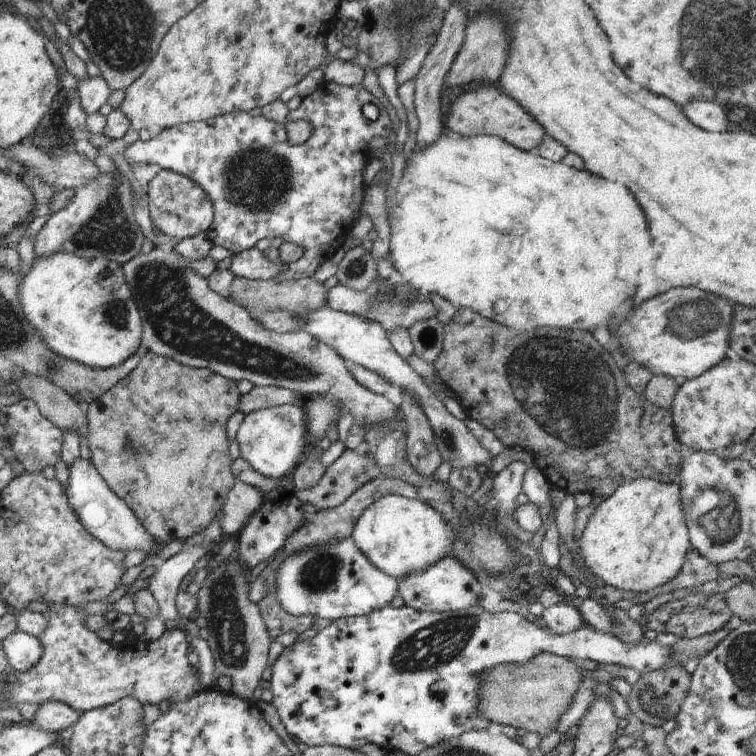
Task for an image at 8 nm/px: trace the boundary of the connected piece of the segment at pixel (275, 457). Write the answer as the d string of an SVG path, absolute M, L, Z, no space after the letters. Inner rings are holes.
M301 404L278 405L252 411L244 417L236 433L241 457L268 478L284 477L304 460L308 452L305 412Z

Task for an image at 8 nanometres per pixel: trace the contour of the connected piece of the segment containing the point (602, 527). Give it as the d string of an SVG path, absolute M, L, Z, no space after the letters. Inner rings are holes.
M636 478L621 484L590 516L581 539L584 562L605 584L632 593L646 593L676 578L686 553L692 549L686 526L680 487L677 483L664 484L647 478Z

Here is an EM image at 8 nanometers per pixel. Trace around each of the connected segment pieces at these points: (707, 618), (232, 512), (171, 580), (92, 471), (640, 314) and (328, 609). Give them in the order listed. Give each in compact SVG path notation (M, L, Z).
M683 610L672 615L666 623L666 632L680 639L693 639L709 635L725 627L733 616L718 613L706 613L702 610Z
M237 480L232 490L228 493L224 506L215 516L222 530L226 534L240 532L246 521L270 495L278 495L281 490L264 494L260 489Z
M203 545L192 547L176 553L166 561L156 563L154 573L148 577L147 588L159 606L160 618L163 620L179 620L182 624L184 618L176 610L175 598L184 580L184 576L192 570L194 564L205 555L208 555Z
M80 458L69 466L69 470L69 484L68 489L65 490L68 504L84 528L94 538L112 550L122 551L126 554L132 550L142 550L142 552L146 552L147 556L155 557L161 551L162 548L155 543L155 538L140 524L135 512L132 512L126 503L108 488L91 462Z
M676 288L676 290L667 290L664 294L656 295L645 303L635 302L632 308L630 308L628 319L620 326L619 335L622 348L624 348L623 350L626 350L626 354L630 356L632 362L636 362L639 365L646 367L654 375L664 375L673 379L695 379L697 376L700 376L702 373L715 367L721 360L724 360L724 357L727 357L726 350L731 347L729 345L731 326L728 324L733 314L733 308L731 306L732 303L727 299L716 298L716 296L712 296L712 294L708 294L708 292L702 292L702 290L698 290L698 288L680 288L680 290Z
M352 537L294 553L280 565L276 577L277 599L294 616L313 616L336 621L359 617L387 607L398 595L398 581L376 568L358 550Z

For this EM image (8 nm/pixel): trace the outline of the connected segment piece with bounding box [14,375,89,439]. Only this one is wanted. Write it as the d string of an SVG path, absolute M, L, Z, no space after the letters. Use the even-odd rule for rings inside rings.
M26 375L15 381L19 392L26 399L36 403L38 410L62 432L72 431L78 433L82 439L87 437L89 428L87 414L68 393L65 393L52 381L44 377Z

